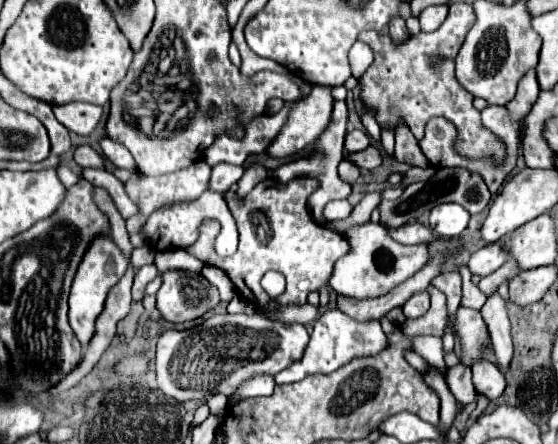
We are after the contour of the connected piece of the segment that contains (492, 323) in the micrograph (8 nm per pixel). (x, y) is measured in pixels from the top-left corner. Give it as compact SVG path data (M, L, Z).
M492 294L480 312L492 336L496 364L508 368L514 354L512 354L512 336L510 336L510 320L506 314L506 304L498 294Z

